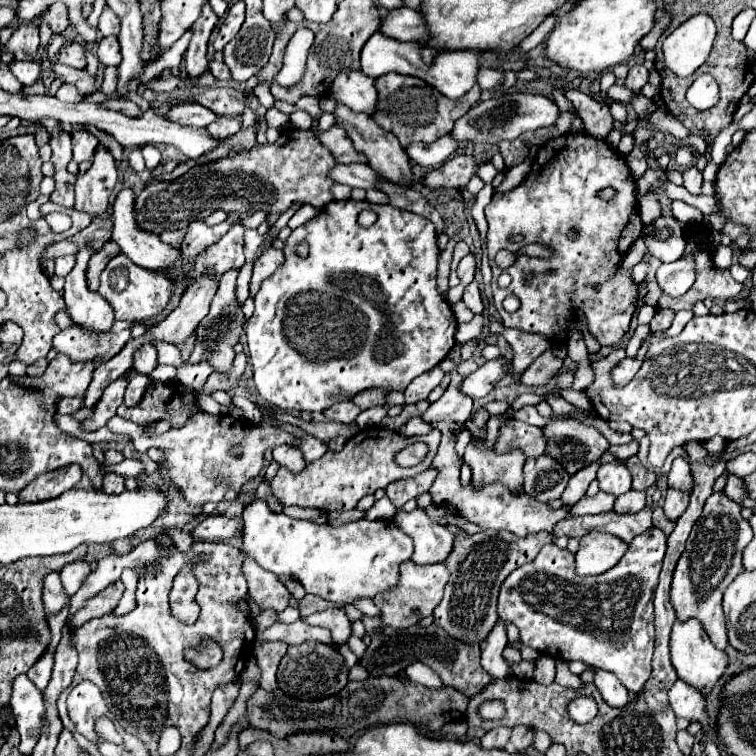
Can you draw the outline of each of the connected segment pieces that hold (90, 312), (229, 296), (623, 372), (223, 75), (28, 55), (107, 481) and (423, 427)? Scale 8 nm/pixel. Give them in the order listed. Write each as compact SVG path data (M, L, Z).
M84 248L76 254L76 266L66 276L62 296L66 300L66 312L76 326L96 334L104 334L114 324L114 310L98 292L88 290L86 264L90 256L90 248Z
M228 270L222 278L220 278L220 286L218 292L212 300L210 312L208 316L198 324L196 328L196 346L194 352L190 356L188 362L210 362L214 366L216 372L228 372L232 368L232 360L234 360L234 344L238 342L238 336L244 328L244 314L236 302L236 278L238 278L238 270Z
M644 344L642 348L640 348L640 354L638 354L638 358L626 358L626 360L622 360L614 370L612 370L612 378L614 378L614 382L618 384L618 386L624 386L624 384L628 384L634 376L636 376L636 372L640 370L640 366L642 366L642 362L644 362L644 358L646 358L646 350L648 350L648 346Z
M210 62L210 72L214 74L216 80L230 80L230 70L226 70L226 64L224 62Z
M24 22L20 24L12 38L6 42L6 48L14 52L16 60L32 60L36 56L40 44L40 34L38 34L38 24L36 22Z
M104 474L102 478L102 492L106 494L120 494L124 492L124 478L118 474Z
M410 418L402 428L400 428L400 434L402 436L418 436L418 434L426 434L430 432L432 426L428 426L422 418Z

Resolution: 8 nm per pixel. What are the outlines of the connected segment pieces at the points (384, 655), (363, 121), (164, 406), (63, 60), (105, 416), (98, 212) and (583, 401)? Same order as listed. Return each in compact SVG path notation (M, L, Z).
M366 618L366 632L372 634L372 642L360 660L370 672L370 676L398 676L412 662L428 664L448 686L458 688L466 696L480 694L492 680L492 676L480 666L480 646L470 646L468 642L458 642L450 638L440 626L410 626L406 630L394 630L386 626L380 618Z
M338 104L338 106L336 106L334 116L336 116L336 124L342 126L342 128L348 132L350 140L354 142L354 148L356 148L358 152L366 154L370 166L372 166L378 174L382 174L384 180L388 180L388 182L392 182L392 184L398 184L398 186L410 186L410 184L412 184L412 170L410 170L408 154L406 154L406 150L400 146L400 142L398 142L398 138L396 138L394 134L382 130L370 116L348 110L344 104Z
M150 382L150 388L146 390L144 400L134 406L120 406L118 416L138 422L138 424L148 424L148 422L158 422L158 420L168 420L172 428L182 426L194 412L198 404L198 394L176 382L174 384L158 384Z
M68 42L58 54L58 62L70 68L86 68L86 50L82 42Z
M120 376L116 382L112 382L112 384L104 390L100 402L98 402L96 408L92 410L94 416L92 416L90 420L82 422L84 430L92 432L92 430L98 430L98 428L106 426L106 422L116 414L116 408L122 404L122 394L124 394L124 390L126 390L126 380L124 380L124 376Z
M100 144L94 156L94 164L88 172L76 178L76 202L74 208L88 212L92 218L106 218L108 198L118 182L118 168L112 154Z
M564 390L564 394L560 394L560 396L564 396L572 406L576 406L576 408L582 408L582 410L590 410L592 406L590 406L590 400L586 398L586 394L584 392L576 392L576 390Z

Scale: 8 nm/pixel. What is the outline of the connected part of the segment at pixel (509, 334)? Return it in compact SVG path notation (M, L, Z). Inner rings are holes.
M498 321L491 322L489 329L492 333L497 334L499 331L504 334L512 346L512 360L508 364L508 374L512 376L520 376L528 368L530 360L540 356L550 346L550 342L540 334L524 334L517 329L505 328Z

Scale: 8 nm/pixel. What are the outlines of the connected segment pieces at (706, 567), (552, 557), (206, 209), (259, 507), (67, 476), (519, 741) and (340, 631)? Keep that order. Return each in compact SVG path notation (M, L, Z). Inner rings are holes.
M714 492L704 506L702 516L694 524L686 550L682 552L672 580L670 602L674 606L676 618L680 622L698 618L702 622L708 638L718 650L728 646L726 622L722 614L722 594L726 586L742 572L742 550L752 538L752 528L748 520L740 516L740 504L732 502L724 492Z
M650 528L646 534L640 534L630 542L628 552L622 556L622 562L614 570L590 578L582 578L574 570L574 558L570 550L562 550L556 544L544 546L540 554L516 568L502 584L498 598L498 616L500 620L512 622L520 630L522 644L538 650L540 654L560 658L564 662L580 660L588 666L608 670L630 690L640 692L644 682L650 678L650 660L654 648L654 586L658 584L658 574L662 568L662 558L666 552L668 536L662 530ZM640 634L640 648L634 646L634 638Z
M290 128L280 134L276 142L270 144L256 144L250 152L236 154L232 158L220 158L208 164L198 164L192 170L188 170L184 176L180 176L174 182L150 182L134 202L134 212L136 212L136 222L142 230L152 232L152 234L162 234L164 230L180 230L186 228L192 218L206 218L216 210L224 210L226 214L252 214L252 212L274 212L282 214L286 208L290 208L296 202L306 202L314 206L316 210L324 208L330 204L334 198L330 194L330 186L334 184L328 178L330 166L334 166L336 160L334 156L320 144L316 134L312 130L298 130Z
M254 502L244 508L244 544L242 550L252 554L256 562L270 570L272 574L280 576L294 576L306 592L322 596L328 602L338 604L354 604L358 598L374 598L378 592L386 592L394 586L398 586L398 574L400 564L412 558L414 546L412 538L398 530L398 526L392 524L392 520L358 520L348 522L342 526L330 526L330 524L314 524L310 520L296 520L286 514L274 514L268 510L264 502Z
M70 464L60 470L46 472L20 492L20 502L42 502L56 498L66 490L74 488L80 482L80 478L82 478L82 470L78 464Z
M514 726L514 728L512 728L510 744L512 744L518 752L526 750L532 742L534 742L534 730L530 730L530 728L526 728L526 726Z
M326 608L322 612L316 612L316 614L310 614L308 618L304 618L308 624L314 624L314 626L324 626L332 632L332 638L334 642L340 646L344 644L350 634L352 634L352 624L348 620L348 616L344 614L342 608Z

